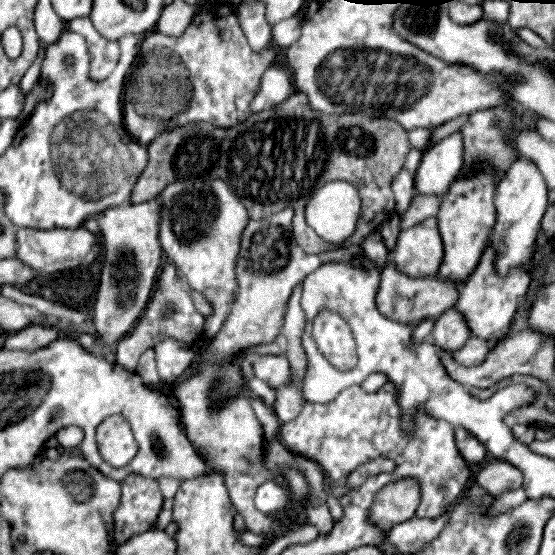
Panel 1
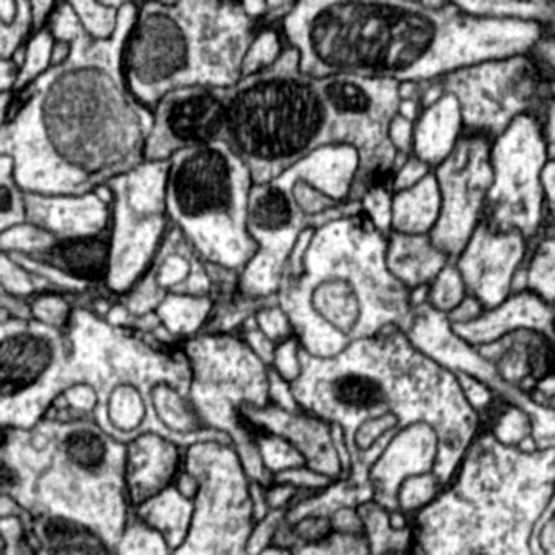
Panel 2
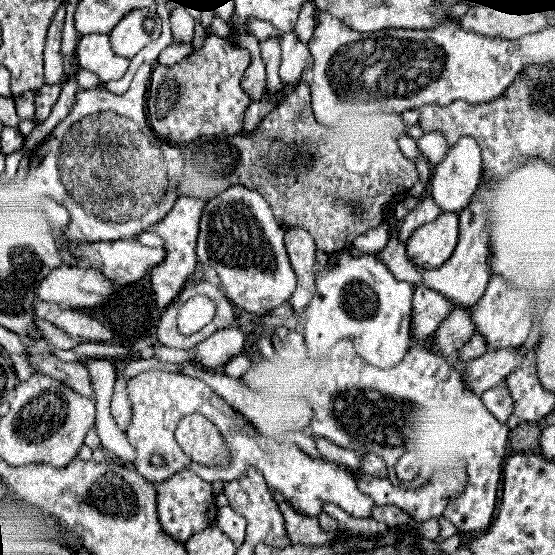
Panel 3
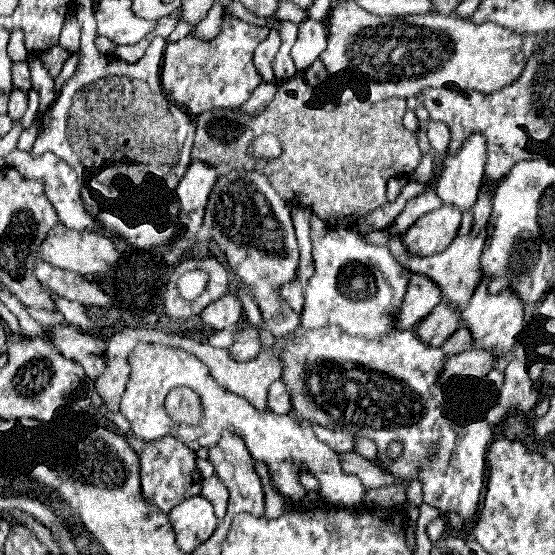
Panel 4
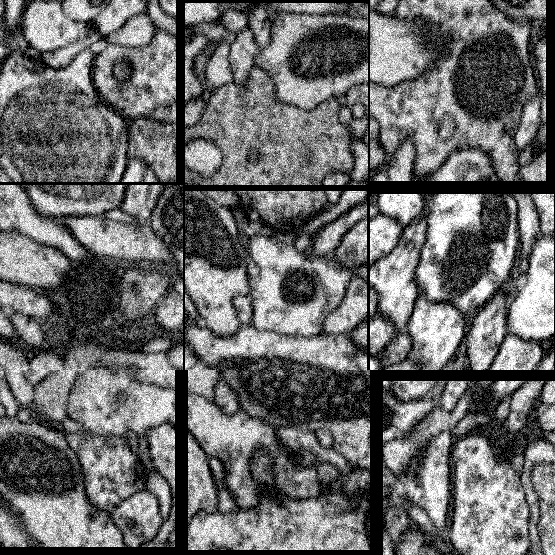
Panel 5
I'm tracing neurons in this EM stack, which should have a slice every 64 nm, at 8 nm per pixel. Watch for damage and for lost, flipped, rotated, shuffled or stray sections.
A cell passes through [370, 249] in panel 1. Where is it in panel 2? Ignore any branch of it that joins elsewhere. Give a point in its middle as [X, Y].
[378, 204]

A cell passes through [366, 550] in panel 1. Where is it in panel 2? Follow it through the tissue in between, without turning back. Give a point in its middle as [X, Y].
[388, 547]

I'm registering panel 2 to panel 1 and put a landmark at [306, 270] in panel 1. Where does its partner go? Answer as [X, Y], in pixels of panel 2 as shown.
[309, 227]

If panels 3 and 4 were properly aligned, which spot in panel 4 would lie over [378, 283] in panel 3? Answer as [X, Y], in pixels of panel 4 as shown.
[377, 265]

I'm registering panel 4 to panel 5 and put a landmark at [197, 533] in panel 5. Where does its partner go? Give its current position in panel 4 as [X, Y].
[236, 535]

